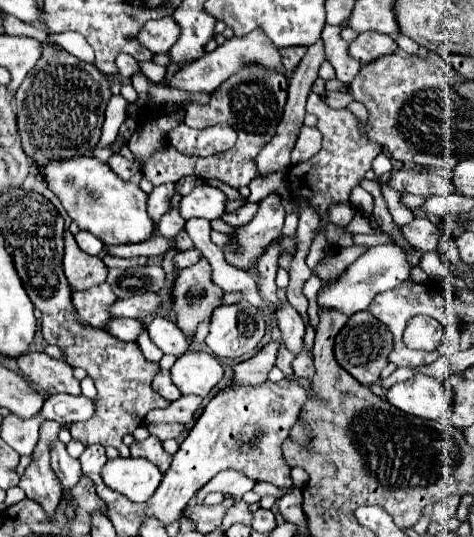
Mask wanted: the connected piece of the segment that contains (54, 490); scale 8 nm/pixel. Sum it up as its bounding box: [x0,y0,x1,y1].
[19,421,61,521]

